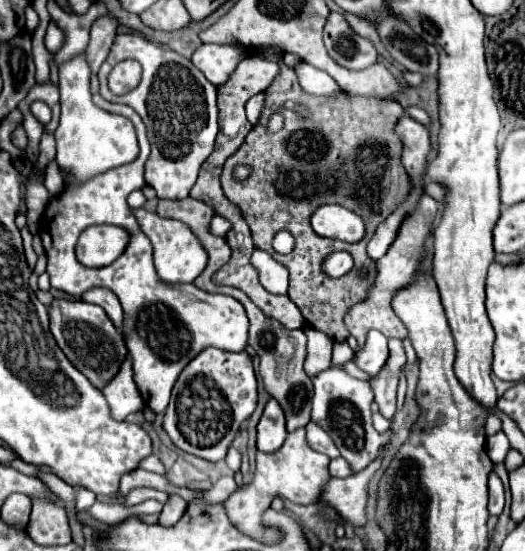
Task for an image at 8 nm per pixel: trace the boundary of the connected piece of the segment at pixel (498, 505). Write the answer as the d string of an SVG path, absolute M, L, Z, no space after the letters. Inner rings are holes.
M492 470L490 478L488 478L488 488L490 488L490 502L488 502L488 512L492 516L498 516L504 508L504 486L502 480L498 478L498 474Z

